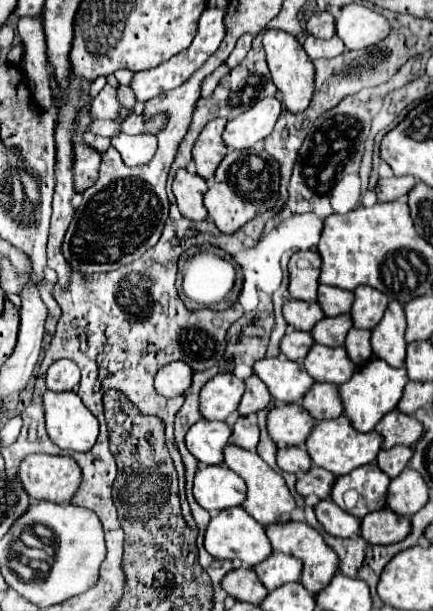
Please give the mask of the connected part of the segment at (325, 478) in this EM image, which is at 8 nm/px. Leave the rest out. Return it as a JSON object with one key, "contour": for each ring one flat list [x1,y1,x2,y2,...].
{"contour":[[310,467,298,481,296,481,296,491,306,497,306,495,316,495,320,499,326,499,332,491,336,477,330,475,330,471,322,471,322,467]]}

